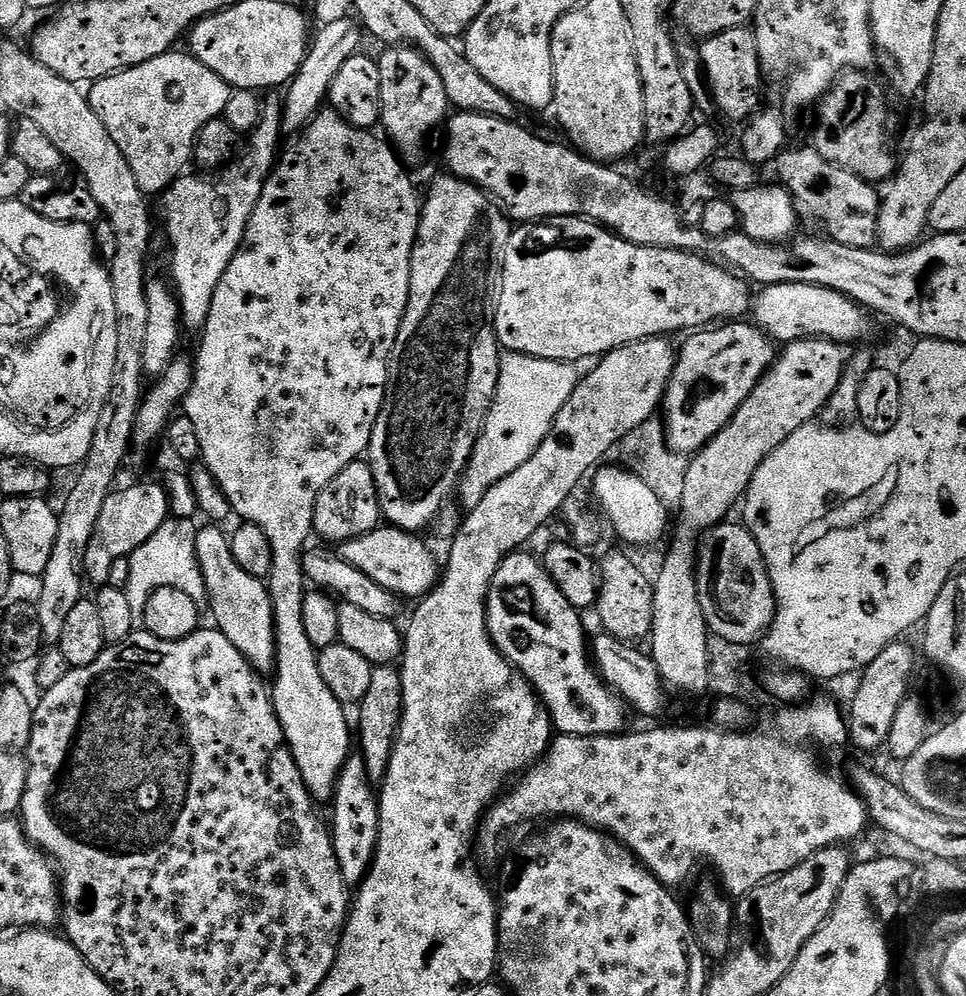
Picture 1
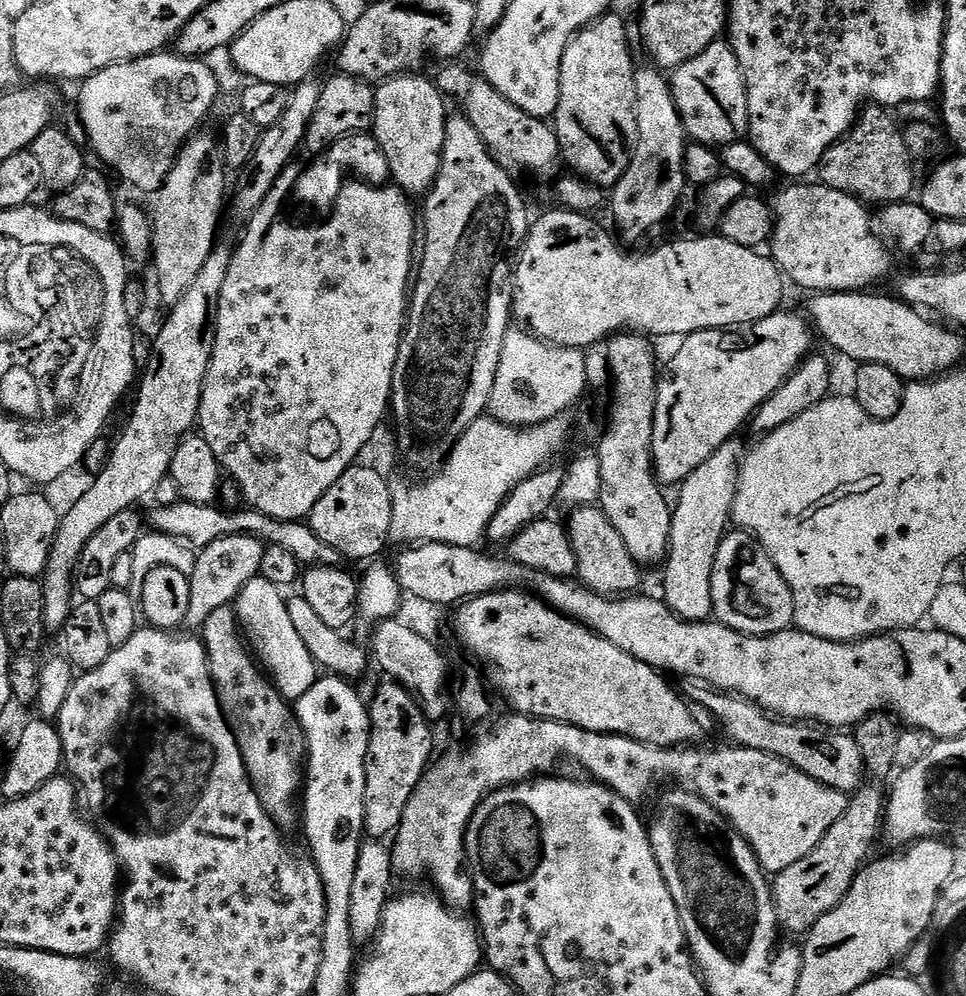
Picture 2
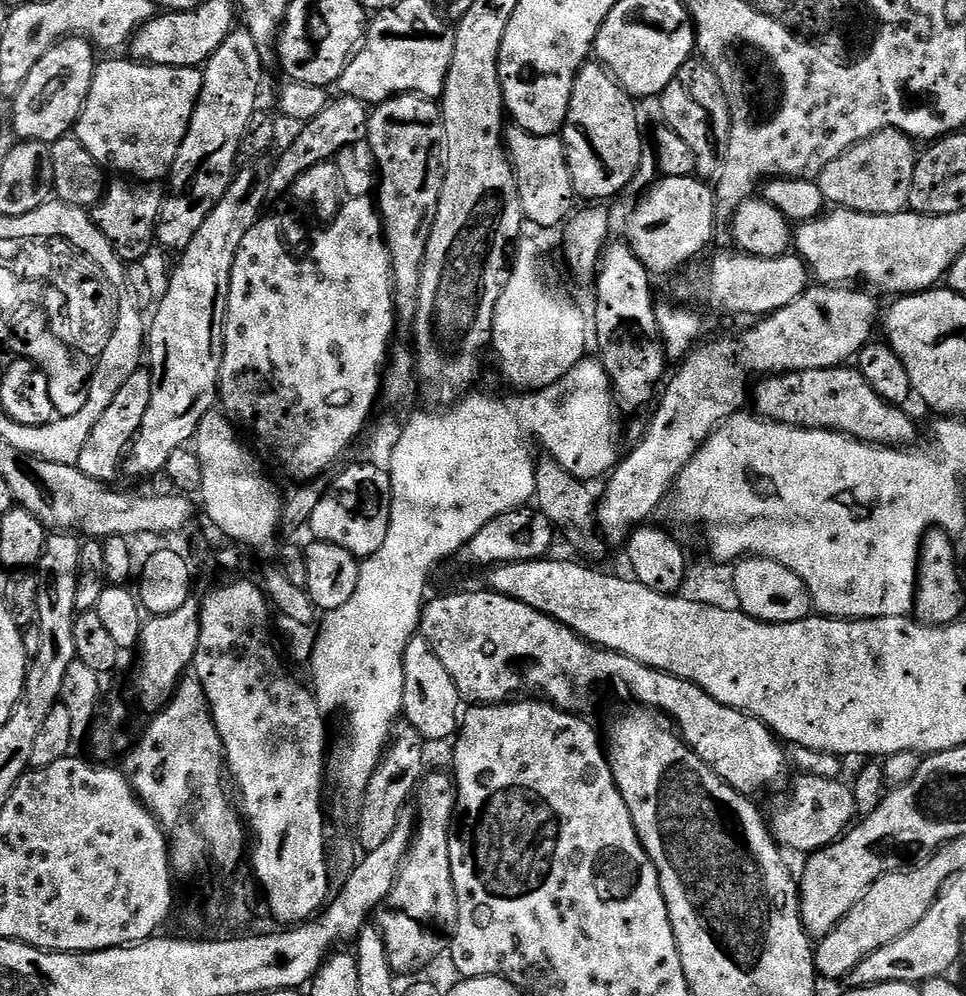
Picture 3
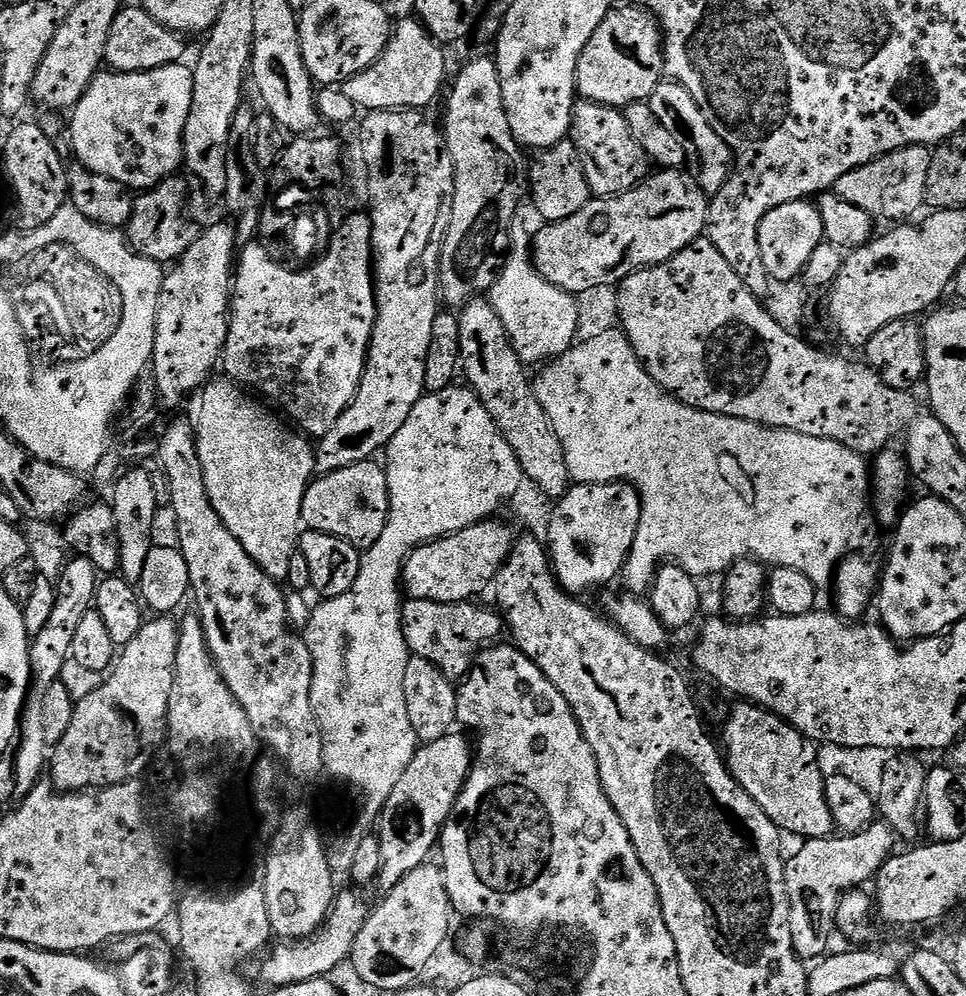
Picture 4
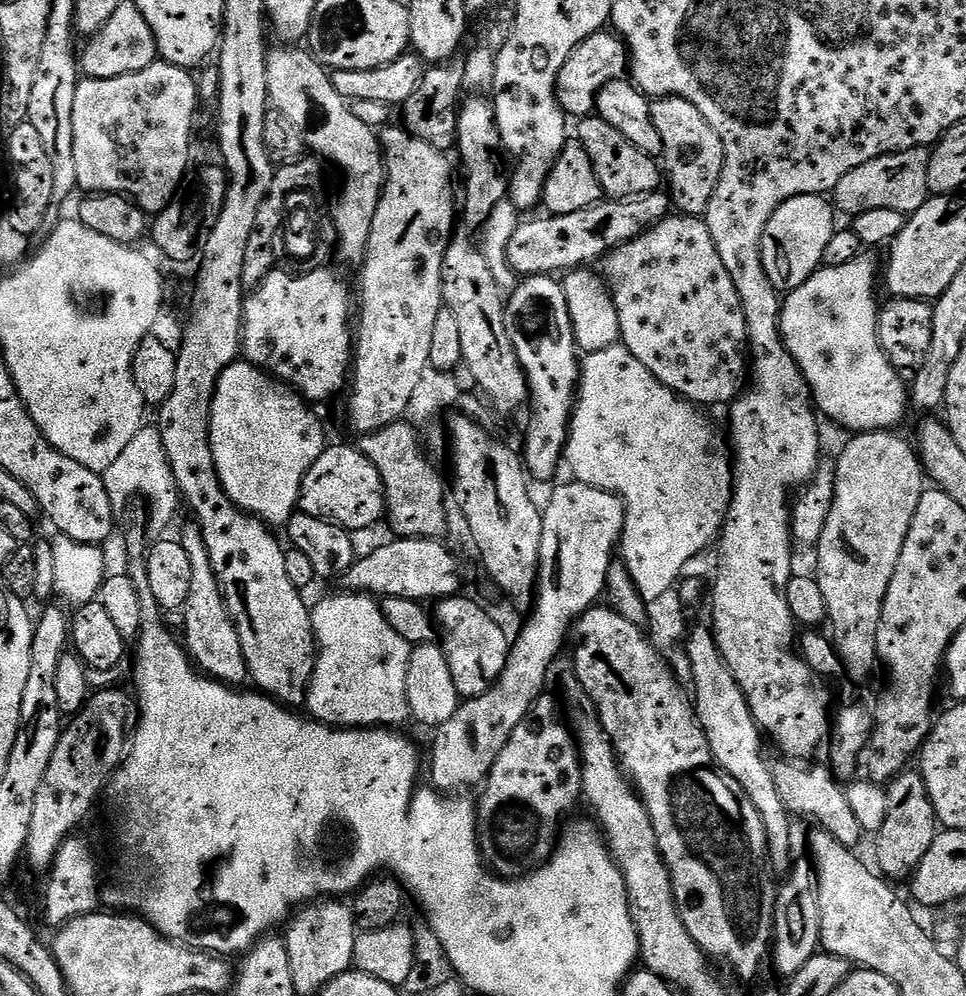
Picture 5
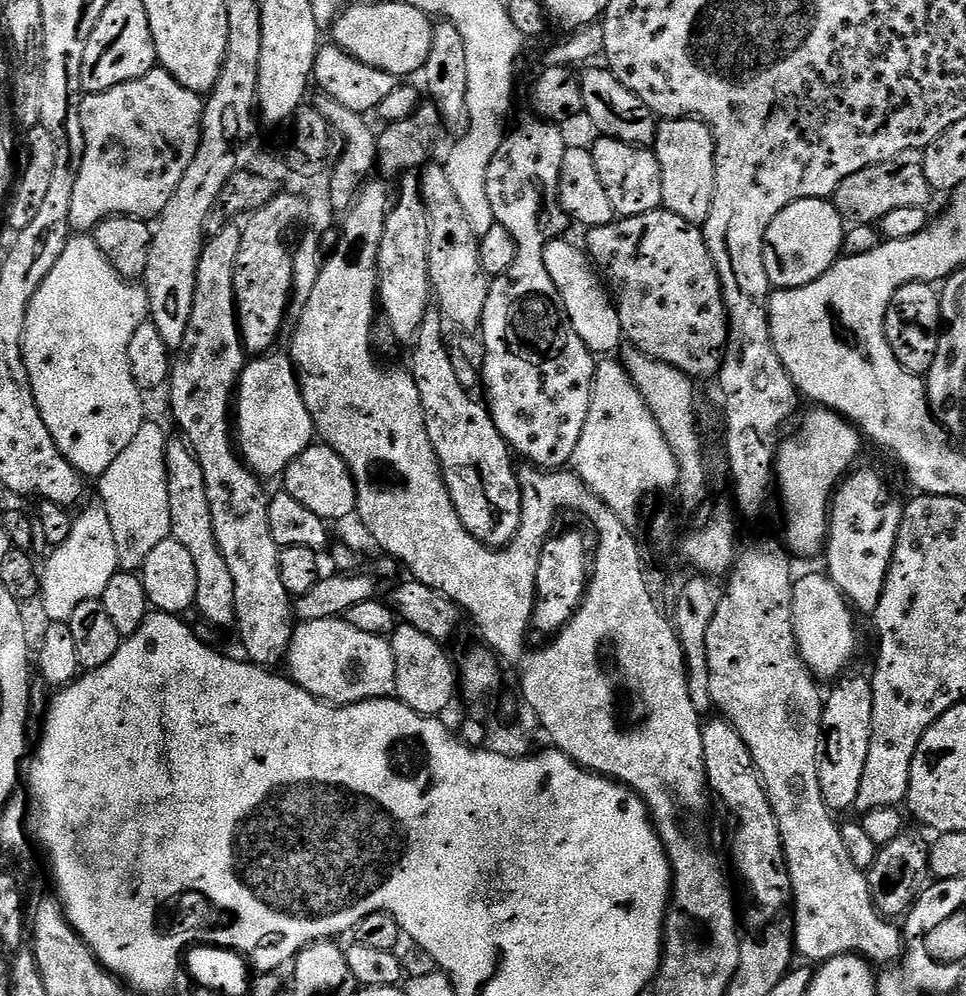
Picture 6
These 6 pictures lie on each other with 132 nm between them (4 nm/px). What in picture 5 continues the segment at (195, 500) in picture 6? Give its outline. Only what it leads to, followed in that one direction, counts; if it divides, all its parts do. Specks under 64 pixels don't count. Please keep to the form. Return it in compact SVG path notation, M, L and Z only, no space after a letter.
M194 522L184 524L180 529L179 544L182 550L186 550L186 558L190 558L190 594L186 594L186 602L182 609L184 615L182 643L185 652L188 653L188 659L203 675L223 685L247 685L250 677L246 656L242 654L242 642L228 613L214 568L210 566L209 551L206 550L200 527Z

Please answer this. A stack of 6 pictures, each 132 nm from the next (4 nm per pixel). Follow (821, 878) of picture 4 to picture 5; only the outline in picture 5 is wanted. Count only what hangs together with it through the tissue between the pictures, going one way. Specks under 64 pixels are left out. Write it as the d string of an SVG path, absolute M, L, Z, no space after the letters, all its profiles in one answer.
M797 859L787 873L788 881L779 885L776 894L776 917L772 931L770 964L783 978L790 978L810 962L820 948L820 911L816 905L816 873L807 859Z

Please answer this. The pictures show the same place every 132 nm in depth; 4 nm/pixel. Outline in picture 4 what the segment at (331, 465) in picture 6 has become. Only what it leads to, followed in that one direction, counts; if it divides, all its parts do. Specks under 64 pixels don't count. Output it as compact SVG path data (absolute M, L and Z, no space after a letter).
M363 460L354 466L346 466L342 470L334 470L326 476L319 475L313 479L304 495L300 518L305 529L322 534L334 534L338 538L350 541L356 548L367 550L374 546L374 542L378 542L378 538L382 538L382 530L386 530L388 525L389 506L387 471L381 465L379 468L372 460Z

